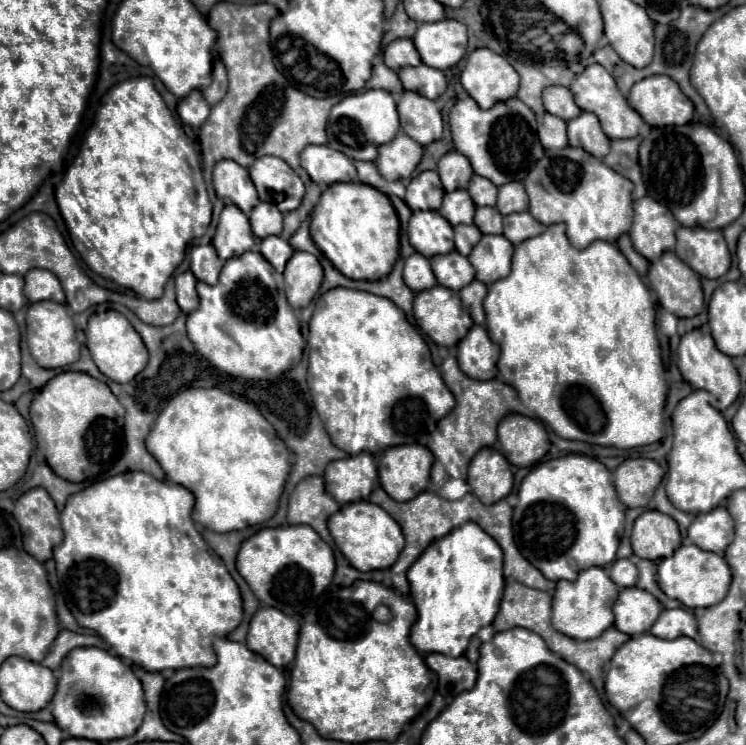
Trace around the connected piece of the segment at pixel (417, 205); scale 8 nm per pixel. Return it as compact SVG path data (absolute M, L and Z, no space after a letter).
M427 170L409 182L405 202L411 210L439 210L443 194L445 190L439 182L439 174L435 170Z

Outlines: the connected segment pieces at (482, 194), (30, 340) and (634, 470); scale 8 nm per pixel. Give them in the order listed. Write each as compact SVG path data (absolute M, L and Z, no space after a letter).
M473 174L467 192L469 192L471 200L475 202L475 206L495 206L497 186L495 186L491 180Z
M43 300L35 302L27 310L27 344L29 352L35 358L35 362L43 368L63 368L79 358L79 344L75 340L75 328L73 320L67 312L67 308L59 302Z
M629 458L613 472L615 490L627 508L647 506L655 488L661 484L661 478L663 468L655 460L647 458Z

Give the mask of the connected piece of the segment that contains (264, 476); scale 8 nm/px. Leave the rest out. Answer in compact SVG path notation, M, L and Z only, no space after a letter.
M191 388L171 398L147 436L147 450L161 464L169 482L181 484L193 492L195 508L191 518L213 532L243 530L269 520L277 510L291 466L291 452L259 410L249 402L221 392L219 388Z

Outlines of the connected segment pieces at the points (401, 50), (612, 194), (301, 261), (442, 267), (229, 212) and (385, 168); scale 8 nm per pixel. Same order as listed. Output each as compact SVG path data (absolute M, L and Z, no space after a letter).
M401 38L401 40L391 42L385 48L385 64L395 72L405 68L405 66L419 66L421 58L413 46L413 40Z
M583 148L547 150L535 164L535 170L527 174L525 190L531 200L531 216L545 226L563 222L575 248L587 248L595 240L615 242L631 228L631 182Z
M295 252L285 268L285 286L289 304L299 310L309 306L323 280L319 260L309 252Z
M457 250L431 258L431 268L437 278L437 284L455 292L459 292L463 286L467 286L475 278L475 268Z
M227 204L219 216L217 232L213 236L213 246L221 260L229 260L253 248L253 232L247 216L235 206Z
M397 134L389 144L379 146L379 158L375 166L385 180L409 178L423 156L423 146L419 146L407 134Z

